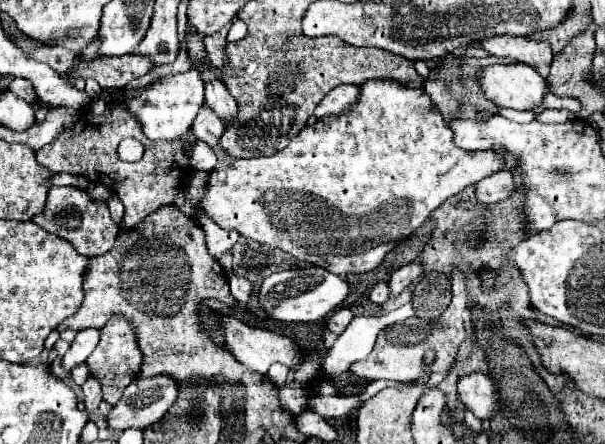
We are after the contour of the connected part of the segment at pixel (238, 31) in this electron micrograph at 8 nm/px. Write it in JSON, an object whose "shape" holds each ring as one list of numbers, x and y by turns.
{"shape":[[237,18,237,20,233,22,229,34,227,34,227,42,239,42,239,40,243,40,245,36,247,36,247,26,245,26,245,22,241,22,241,20]]}

